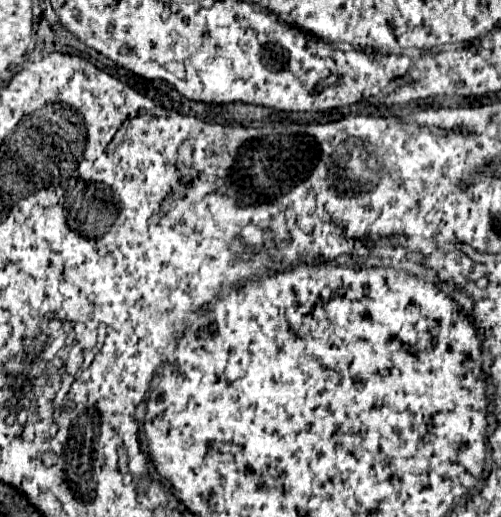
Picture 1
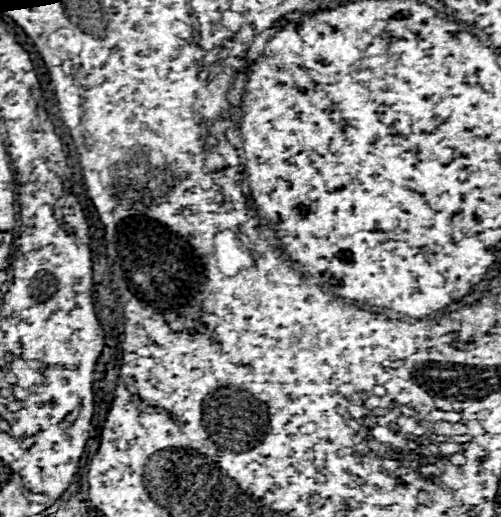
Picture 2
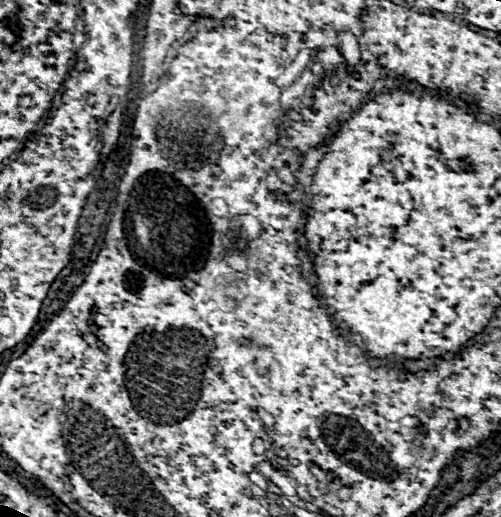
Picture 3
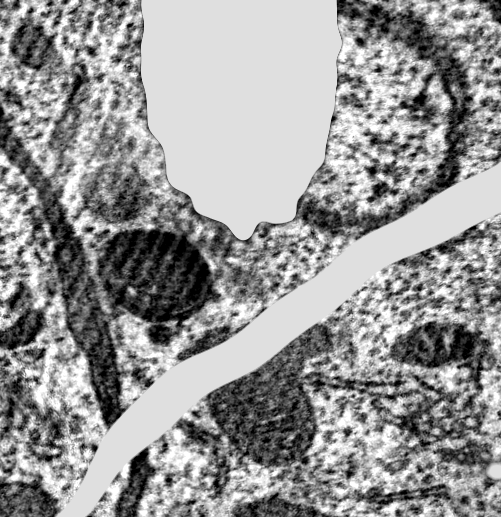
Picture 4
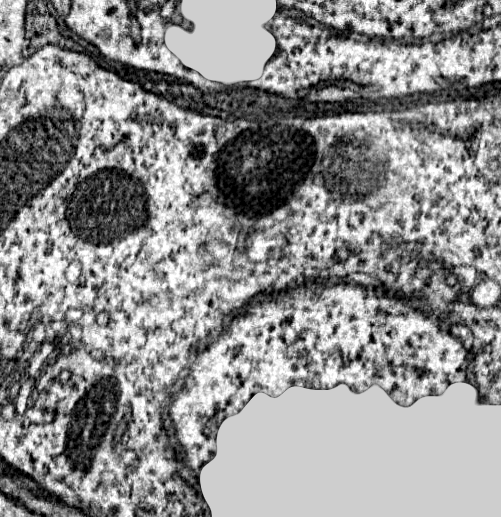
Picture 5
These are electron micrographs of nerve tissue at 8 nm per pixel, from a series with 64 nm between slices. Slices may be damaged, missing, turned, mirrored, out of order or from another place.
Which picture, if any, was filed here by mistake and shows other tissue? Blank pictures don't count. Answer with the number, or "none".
none

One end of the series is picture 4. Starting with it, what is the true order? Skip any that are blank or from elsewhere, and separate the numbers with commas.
4, 3, 5, 2, 1

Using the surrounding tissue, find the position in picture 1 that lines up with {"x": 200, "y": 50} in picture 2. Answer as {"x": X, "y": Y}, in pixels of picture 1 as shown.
{"x": 465, "y": 255}

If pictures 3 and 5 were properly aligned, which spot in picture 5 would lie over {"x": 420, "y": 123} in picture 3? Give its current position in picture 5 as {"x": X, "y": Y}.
{"x": 425, "y": 387}

